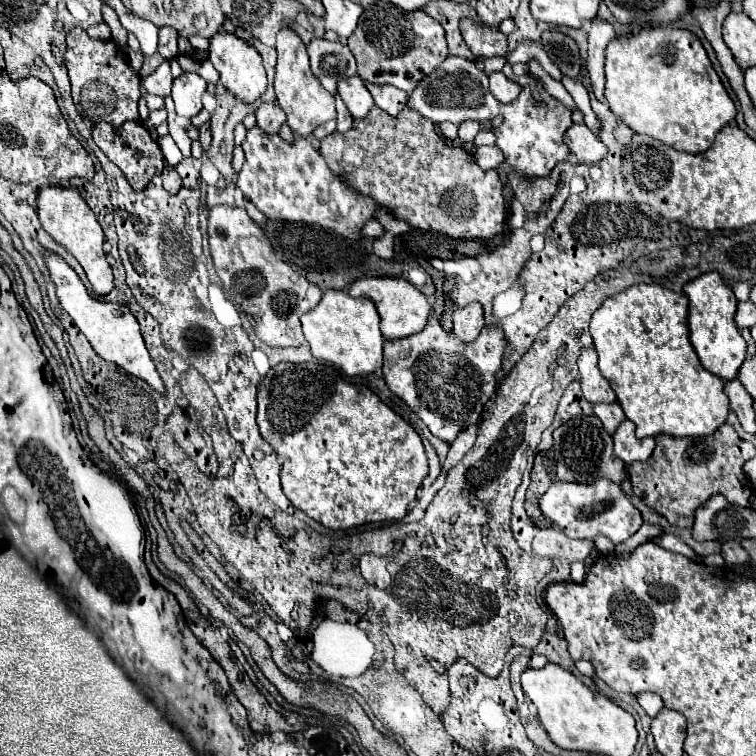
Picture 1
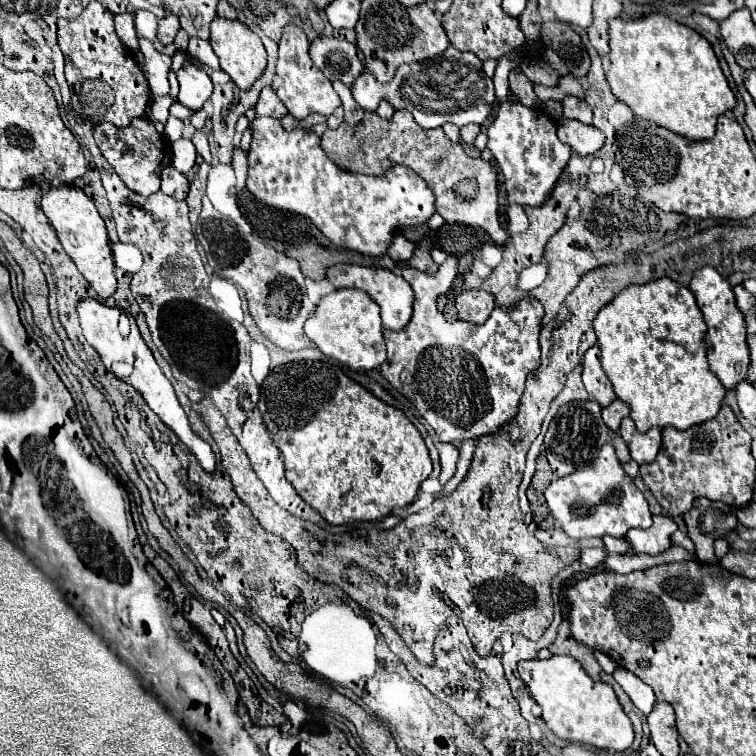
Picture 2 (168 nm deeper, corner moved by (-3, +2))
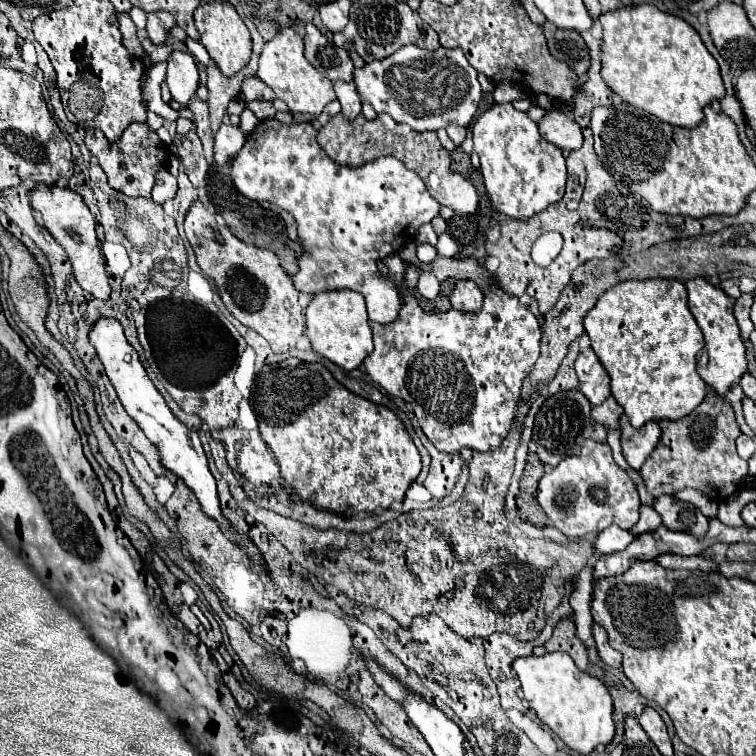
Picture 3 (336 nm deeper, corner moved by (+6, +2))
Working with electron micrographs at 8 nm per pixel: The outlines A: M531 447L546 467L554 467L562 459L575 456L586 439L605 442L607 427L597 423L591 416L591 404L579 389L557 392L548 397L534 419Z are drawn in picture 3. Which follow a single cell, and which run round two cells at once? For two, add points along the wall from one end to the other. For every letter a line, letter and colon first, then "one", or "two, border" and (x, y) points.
A: one

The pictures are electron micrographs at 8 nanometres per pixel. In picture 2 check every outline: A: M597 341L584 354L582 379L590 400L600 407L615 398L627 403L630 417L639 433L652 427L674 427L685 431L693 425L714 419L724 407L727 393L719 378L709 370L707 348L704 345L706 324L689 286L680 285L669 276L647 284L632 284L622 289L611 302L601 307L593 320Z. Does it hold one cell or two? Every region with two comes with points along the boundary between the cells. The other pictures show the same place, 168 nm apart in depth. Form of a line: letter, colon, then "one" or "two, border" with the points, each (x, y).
A: two, border (597, 343), (600, 364), (617, 397)

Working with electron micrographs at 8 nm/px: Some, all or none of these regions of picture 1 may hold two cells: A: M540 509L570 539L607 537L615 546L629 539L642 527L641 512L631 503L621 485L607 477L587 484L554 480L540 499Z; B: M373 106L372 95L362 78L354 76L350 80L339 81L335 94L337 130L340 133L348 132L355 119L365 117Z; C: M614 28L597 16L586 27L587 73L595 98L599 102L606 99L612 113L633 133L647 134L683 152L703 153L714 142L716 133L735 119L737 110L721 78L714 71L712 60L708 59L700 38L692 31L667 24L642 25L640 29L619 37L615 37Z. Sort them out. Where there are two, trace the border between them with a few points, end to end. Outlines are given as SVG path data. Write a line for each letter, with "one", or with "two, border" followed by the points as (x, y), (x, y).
A: one
B: two, border (338, 93), (347, 110), (355, 118)
C: two, border (615, 37), (605, 45), (604, 49), (603, 94), (605, 98)

